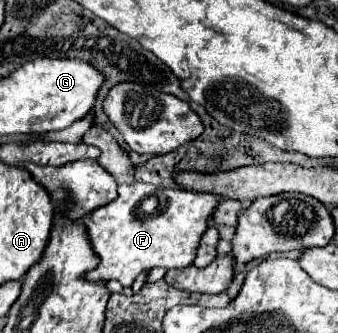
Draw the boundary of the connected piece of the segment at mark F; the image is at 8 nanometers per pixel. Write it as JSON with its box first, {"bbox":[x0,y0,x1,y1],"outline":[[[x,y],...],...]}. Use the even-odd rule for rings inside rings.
{"bbox":[82,184,220,286],"outline":[[[120,184],[118,198],[82,218],[82,224],[88,230],[94,252],[100,256],[100,264],[86,278],[88,280],[118,280],[122,286],[132,286],[134,278],[142,270],[150,270],[156,266],[164,268],[184,268],[190,266],[196,258],[196,250],[200,246],[200,238],[208,228],[208,220],[218,208],[220,200],[208,192],[190,192],[176,188],[162,188],[154,184]]]}

